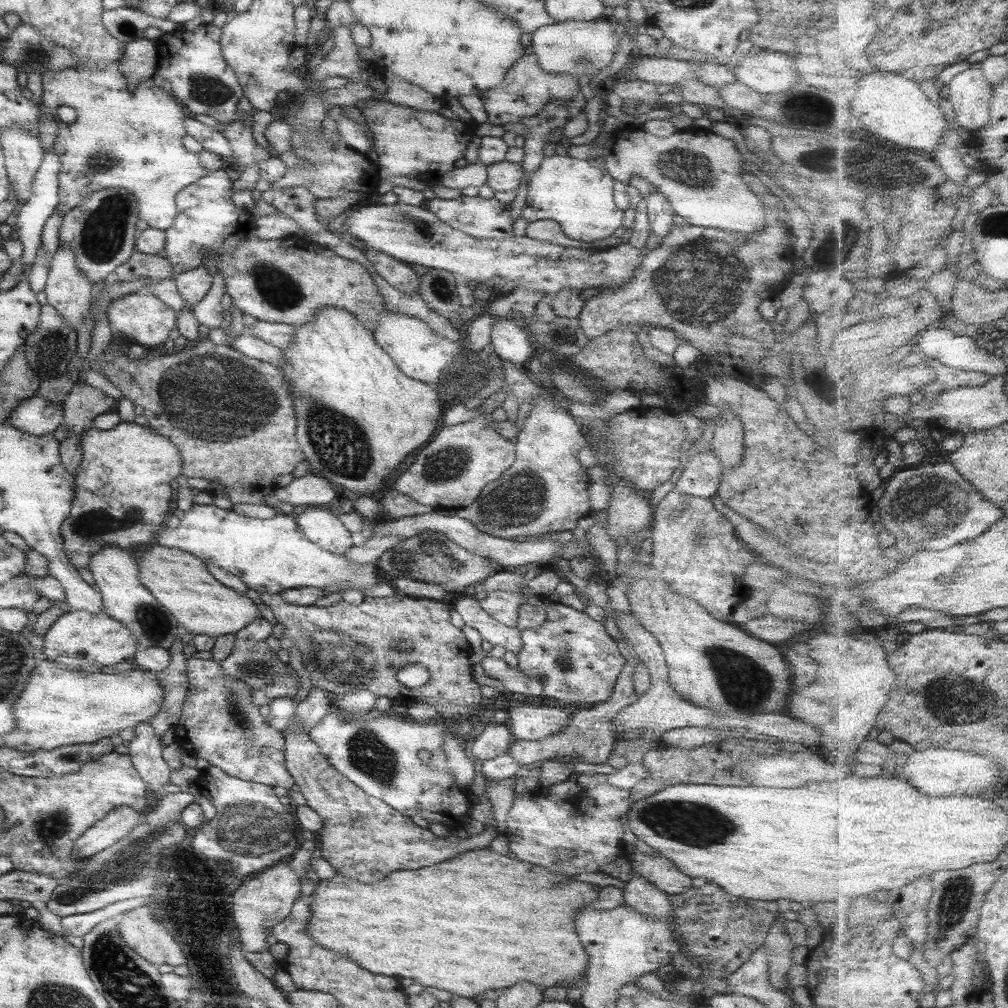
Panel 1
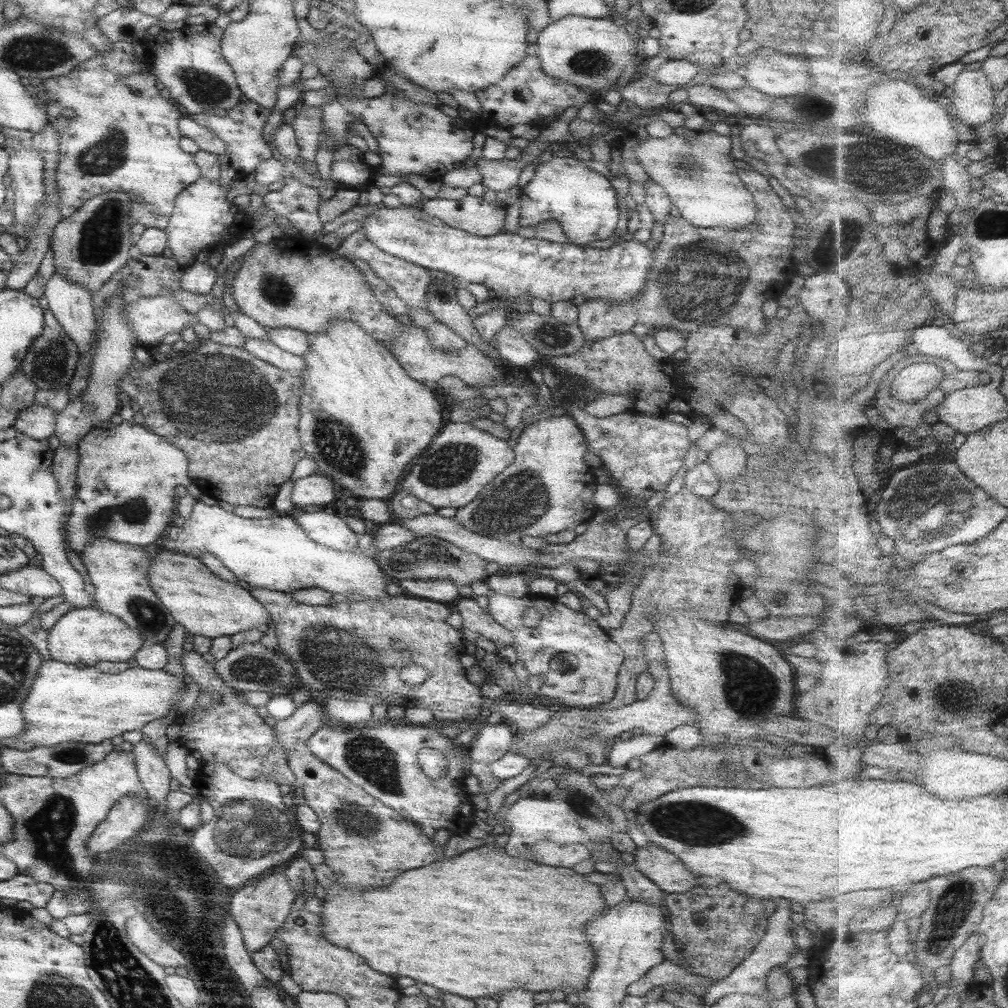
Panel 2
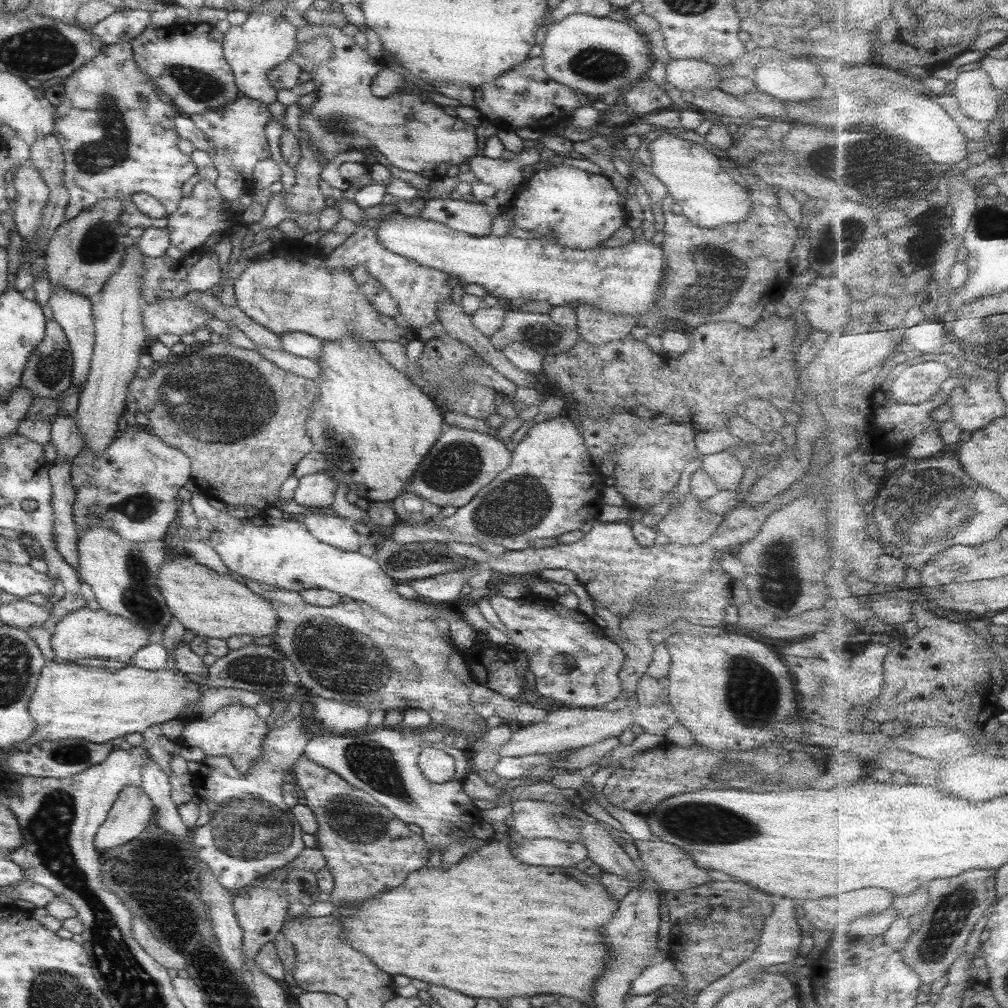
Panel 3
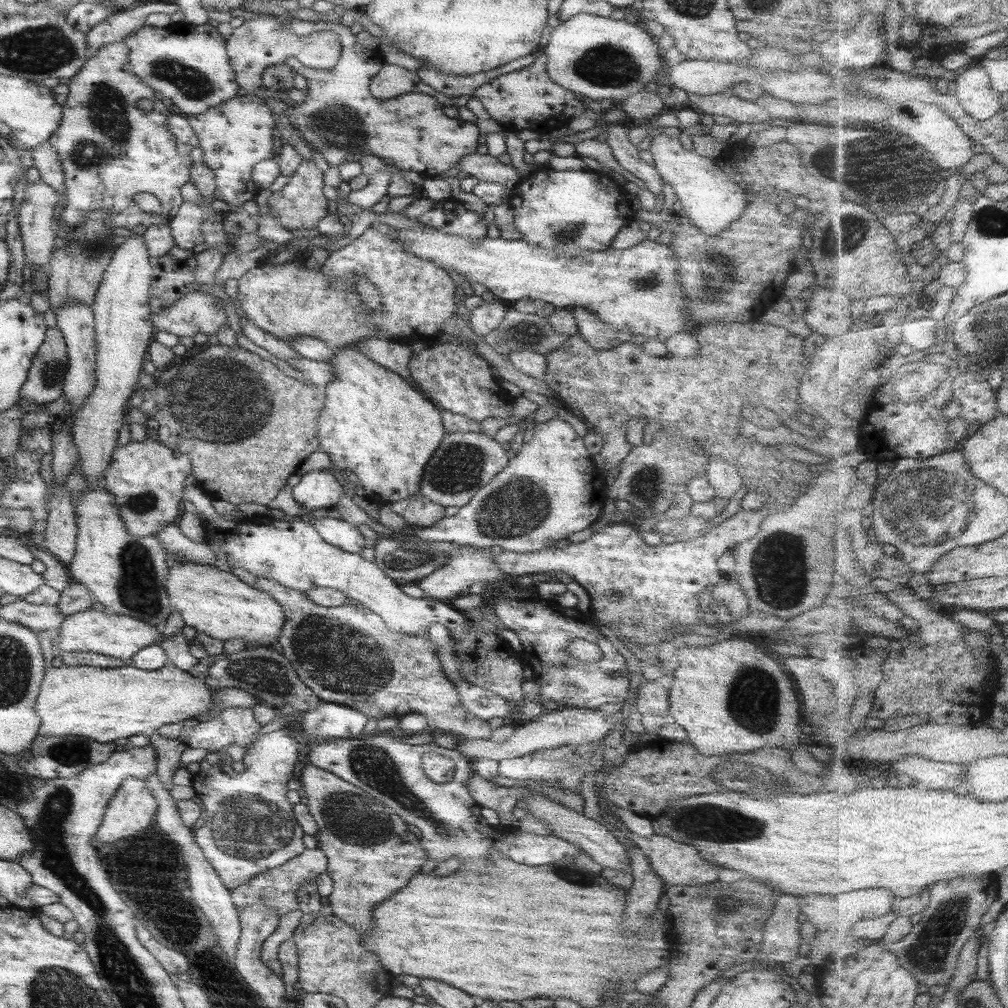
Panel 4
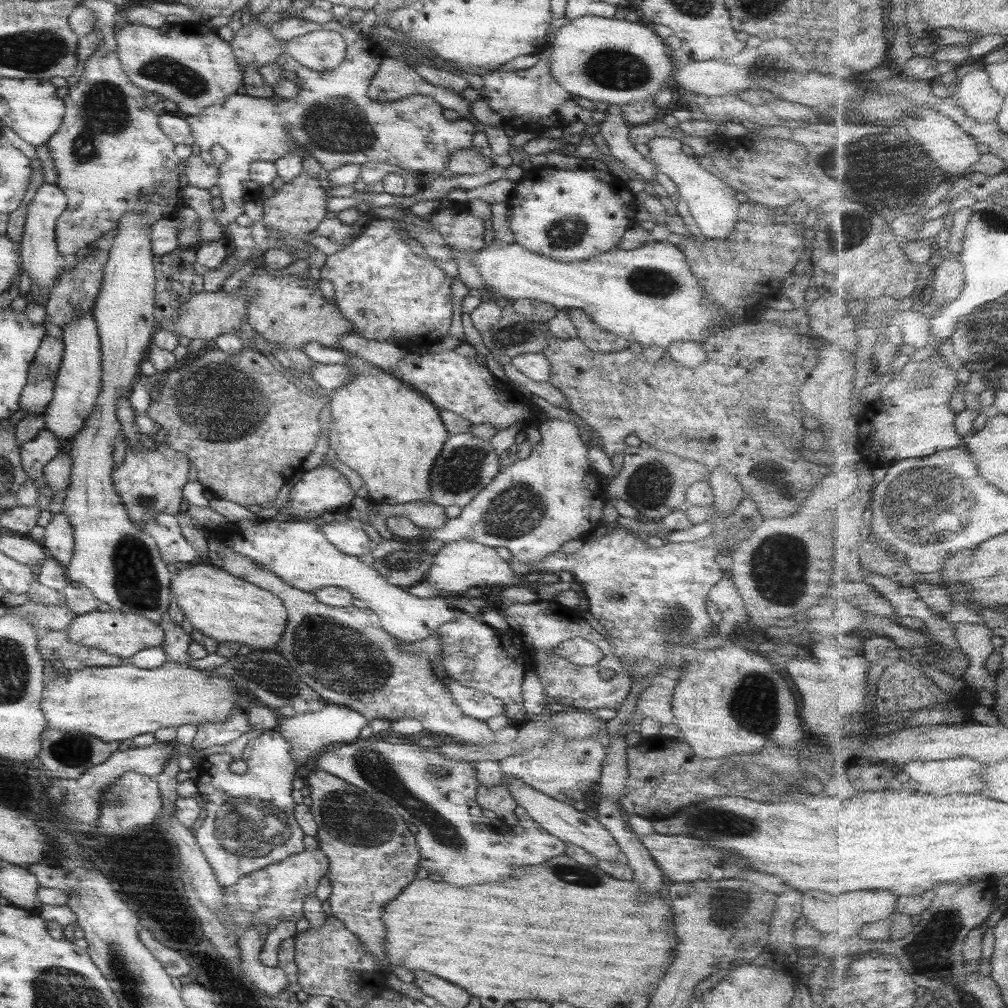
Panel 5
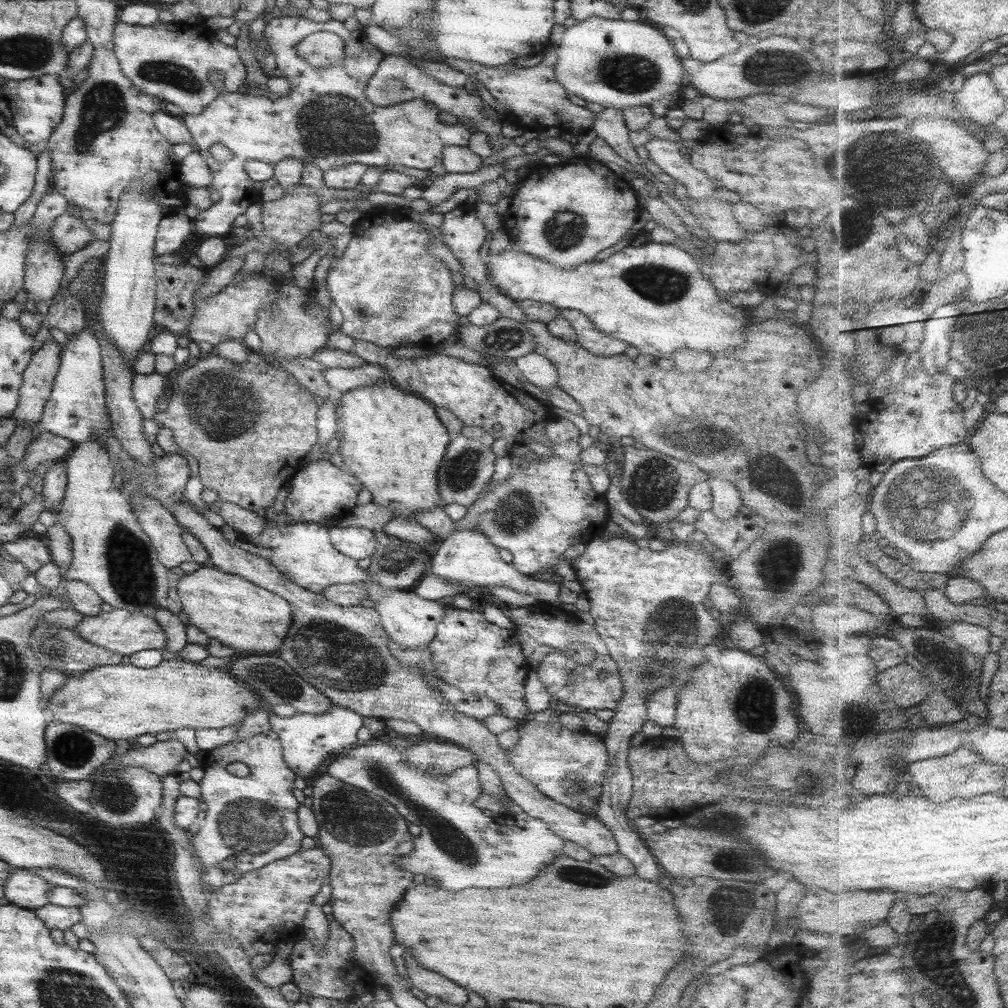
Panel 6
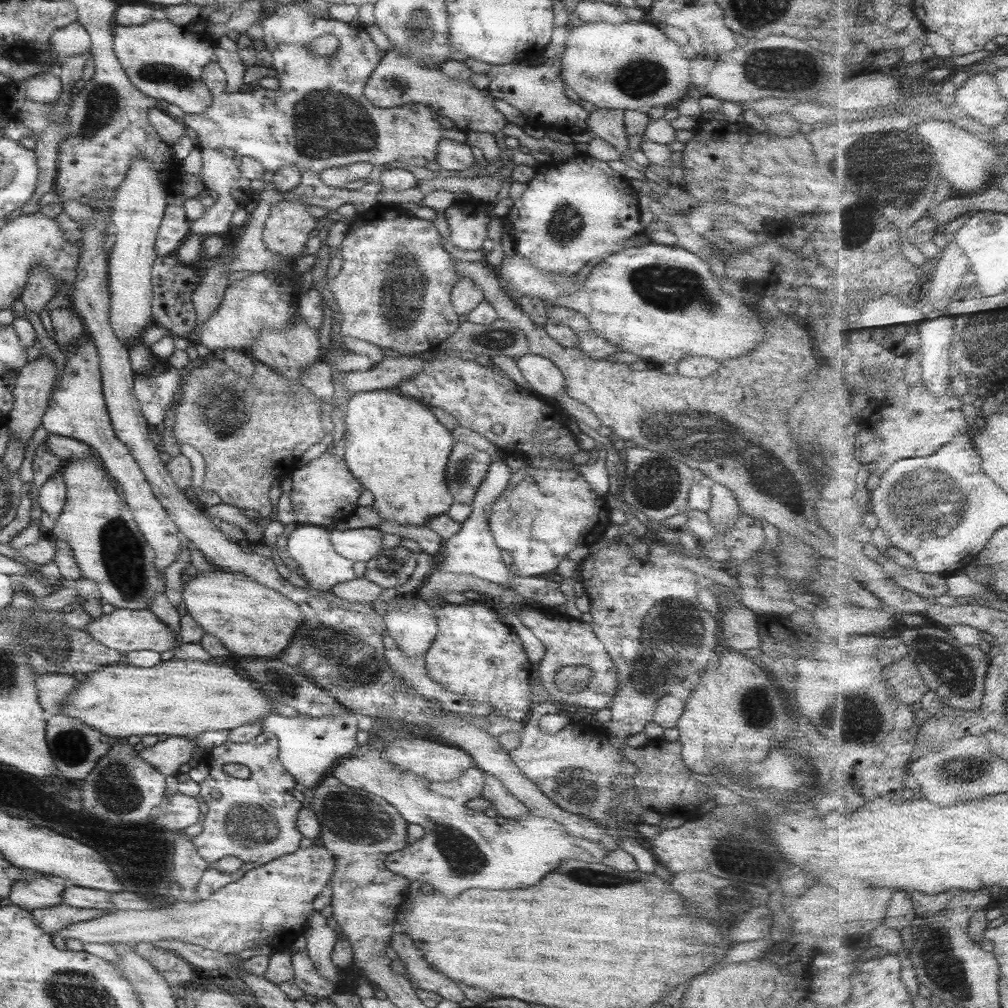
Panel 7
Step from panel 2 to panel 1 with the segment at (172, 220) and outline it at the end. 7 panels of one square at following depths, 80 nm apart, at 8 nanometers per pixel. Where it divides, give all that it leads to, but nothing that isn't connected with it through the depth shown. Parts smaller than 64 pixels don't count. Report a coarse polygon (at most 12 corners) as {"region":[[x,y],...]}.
{"region":[[219,169],[174,196],[173,274],[214,255],[232,305],[299,328],[332,306],[371,333],[367,270],[257,239]]}

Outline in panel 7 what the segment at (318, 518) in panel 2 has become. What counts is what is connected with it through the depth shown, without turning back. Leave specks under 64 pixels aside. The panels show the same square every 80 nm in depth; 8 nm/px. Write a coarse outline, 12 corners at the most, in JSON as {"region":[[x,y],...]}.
{"region":[[377,528],[330,532],[339,556],[368,562],[381,549]]}

